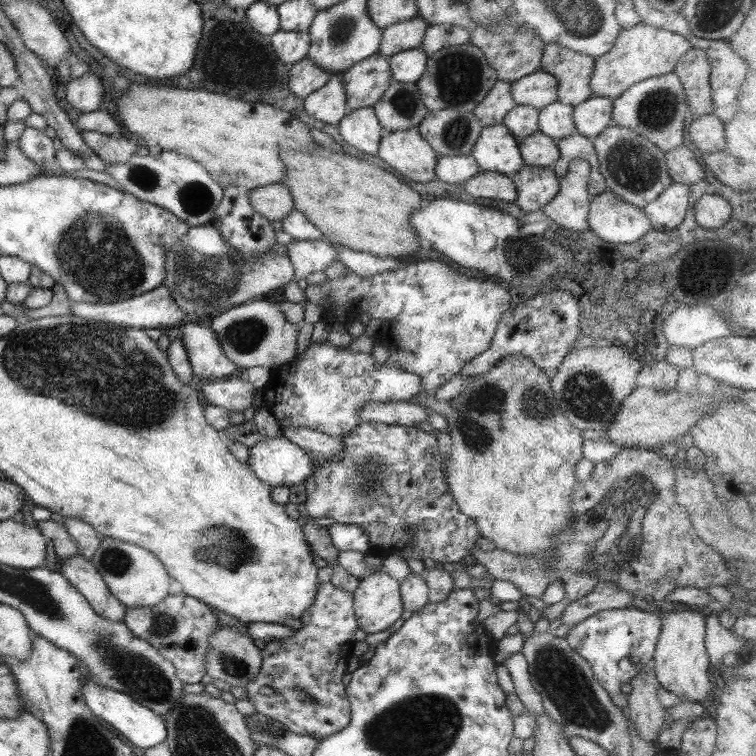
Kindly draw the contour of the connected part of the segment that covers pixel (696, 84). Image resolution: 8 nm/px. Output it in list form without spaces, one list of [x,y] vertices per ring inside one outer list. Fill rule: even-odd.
[[[689,47],[675,63],[672,70],[683,87],[688,111],[695,117],[712,112],[709,84],[710,64],[706,54],[698,48]]]

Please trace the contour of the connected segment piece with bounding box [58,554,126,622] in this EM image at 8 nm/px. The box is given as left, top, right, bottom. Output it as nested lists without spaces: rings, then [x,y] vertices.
[[[79,554],[60,559],[58,572],[101,618],[122,622],[126,609],[107,588],[92,562]]]

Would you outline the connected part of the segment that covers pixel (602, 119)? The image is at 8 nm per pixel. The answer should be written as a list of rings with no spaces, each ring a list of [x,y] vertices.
[[[591,96],[572,108],[576,132],[585,138],[593,138],[613,124],[611,99]]]

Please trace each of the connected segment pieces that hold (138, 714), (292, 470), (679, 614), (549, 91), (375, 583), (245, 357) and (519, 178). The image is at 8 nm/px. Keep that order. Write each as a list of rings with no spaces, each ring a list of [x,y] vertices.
[[[88,674],[85,684],[81,685],[81,696],[83,696],[87,709],[95,717],[110,725],[137,753],[144,752],[165,741],[166,727],[159,715],[154,714],[149,708],[135,703],[125,693],[121,694],[115,690],[95,685],[91,681],[91,674]]]
[[[282,435],[263,437],[250,446],[246,463],[255,478],[269,488],[304,483],[312,471],[311,456]]]
[[[675,611],[665,613],[662,620],[661,632],[659,633],[652,658],[655,670],[655,679],[660,688],[675,696],[683,703],[702,703],[710,698],[712,677],[708,674],[711,668],[706,648],[704,647],[705,619],[696,611]]]
[[[541,70],[533,71],[510,83],[510,93],[514,103],[536,109],[558,100],[556,88],[555,78]]]
[[[384,571],[372,572],[358,582],[352,607],[357,626],[365,634],[383,631],[401,616],[400,583]]]
[[[257,298],[241,305],[235,305],[217,316],[210,322],[219,346],[225,358],[235,366],[253,368],[253,366],[281,365],[294,360],[297,329],[293,323],[288,323],[279,310],[278,304],[265,298]]]
[[[524,165],[509,177],[517,192],[514,204],[524,213],[542,209],[559,192],[557,176],[551,167]]]

